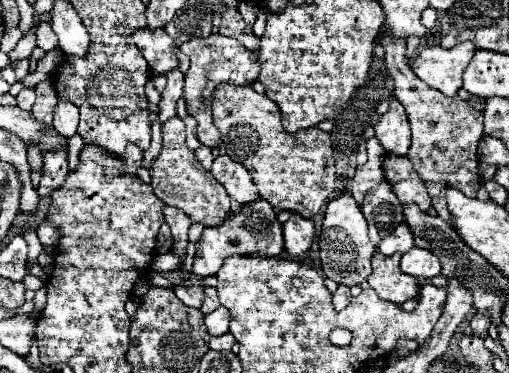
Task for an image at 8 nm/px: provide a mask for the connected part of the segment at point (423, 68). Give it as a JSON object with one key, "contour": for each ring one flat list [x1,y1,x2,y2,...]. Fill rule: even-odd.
{"contour":[[465,41,451,49,445,49,441,45,425,47,413,59,411,69,429,87,439,89,447,97,453,97,457,95,457,89,463,85,463,71,473,59,473,53,473,41]]}

